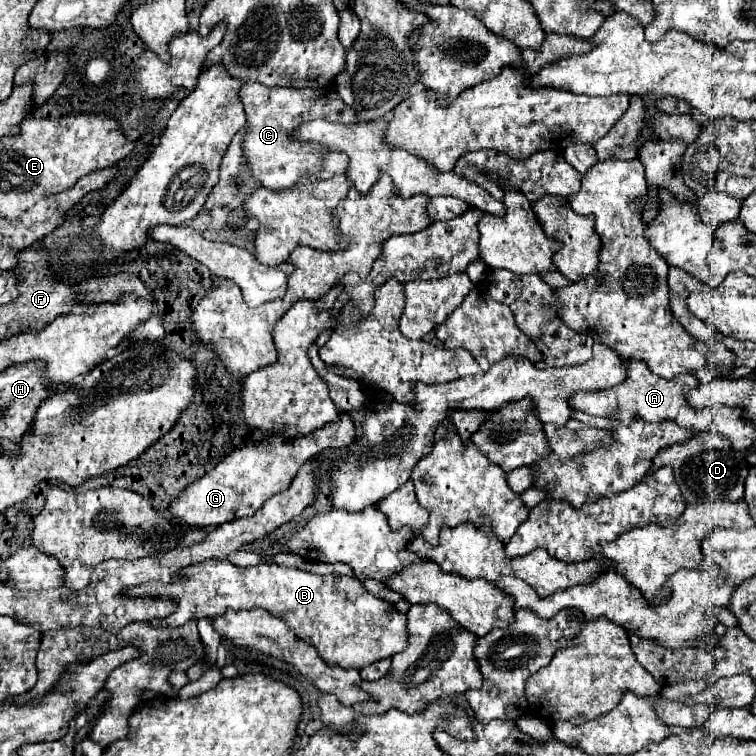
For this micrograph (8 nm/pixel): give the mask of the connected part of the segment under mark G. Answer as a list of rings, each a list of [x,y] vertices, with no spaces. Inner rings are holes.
[[[342,414],[338,422],[324,426],[324,430],[314,430],[304,438],[296,438],[294,442],[284,442],[280,436],[270,436],[260,444],[246,444],[230,452],[218,466],[214,466],[208,474],[188,484],[168,506],[168,516],[176,520],[184,520],[184,524],[192,528],[208,528],[220,526],[224,522],[232,522],[236,518],[252,516],[266,500],[274,494],[284,492],[298,470],[324,448],[342,448],[354,442],[356,430],[352,418]]]

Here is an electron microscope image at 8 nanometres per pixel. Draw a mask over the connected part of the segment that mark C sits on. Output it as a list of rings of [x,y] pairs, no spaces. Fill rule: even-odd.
[[[244,82],[240,92],[240,102],[246,110],[248,128],[242,138],[242,150],[246,166],[262,186],[270,190],[284,190],[298,182],[300,176],[310,174],[316,178],[330,178],[336,172],[344,172],[348,158],[340,152],[322,152],[314,146],[294,142],[290,130],[302,122],[324,118],[338,122],[356,122],[356,114],[348,108],[334,90],[316,90],[316,88],[282,88],[282,86],[264,86],[262,82]]]

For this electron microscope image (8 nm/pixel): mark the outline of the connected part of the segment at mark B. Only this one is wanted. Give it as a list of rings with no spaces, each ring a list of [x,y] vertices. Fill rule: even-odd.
[[[206,560],[202,564],[194,564],[194,566],[186,566],[186,568],[178,570],[168,584],[160,584],[160,582],[140,584],[136,588],[128,588],[124,594],[128,594],[130,598],[172,600],[176,604],[176,612],[172,612],[170,616],[160,618],[160,620],[158,618],[148,620],[152,626],[160,626],[160,628],[178,628],[178,626],[186,624],[188,620],[200,620],[200,618],[212,618],[212,616],[224,614],[228,608],[232,608],[232,610],[264,608],[270,614],[284,620],[286,626],[300,640],[314,646],[318,650],[320,658],[328,666],[360,670],[382,658],[390,658],[392,654],[402,652],[408,644],[406,616],[396,612],[390,602],[372,596],[358,578],[350,578],[350,576],[338,576],[338,574],[318,576],[318,574],[310,574],[310,572],[296,570],[296,568],[282,568],[276,564],[256,564],[256,566],[240,568],[228,560]]]

